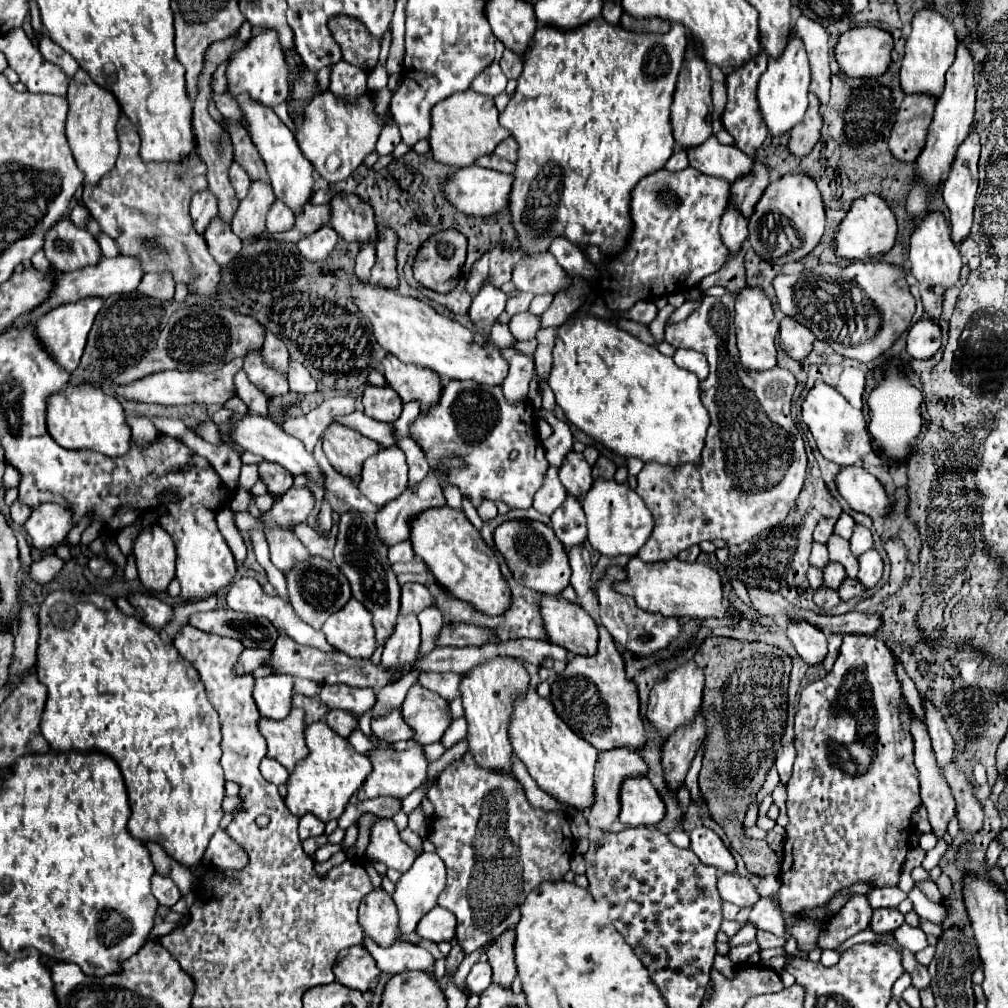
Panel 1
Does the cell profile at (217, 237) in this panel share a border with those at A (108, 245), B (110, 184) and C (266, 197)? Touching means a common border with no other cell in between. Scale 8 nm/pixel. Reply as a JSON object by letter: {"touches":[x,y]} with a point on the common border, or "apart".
{"A":"apart","B":{"touches":[209,251]},"C":{"touches":[235,233]}}

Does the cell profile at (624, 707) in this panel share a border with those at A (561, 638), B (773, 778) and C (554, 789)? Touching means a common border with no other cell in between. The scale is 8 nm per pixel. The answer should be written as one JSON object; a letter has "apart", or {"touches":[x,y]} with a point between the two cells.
{"A":{"touches":[597,645]},"B":"apart","C":{"touches":[570,727]}}

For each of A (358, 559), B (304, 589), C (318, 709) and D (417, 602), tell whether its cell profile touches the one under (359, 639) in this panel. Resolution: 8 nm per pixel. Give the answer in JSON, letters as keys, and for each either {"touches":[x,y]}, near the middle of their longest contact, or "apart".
{"A":{"touches":[370,616]},"B":{"touches":[334,613]},"C":"apart","D":"apart"}

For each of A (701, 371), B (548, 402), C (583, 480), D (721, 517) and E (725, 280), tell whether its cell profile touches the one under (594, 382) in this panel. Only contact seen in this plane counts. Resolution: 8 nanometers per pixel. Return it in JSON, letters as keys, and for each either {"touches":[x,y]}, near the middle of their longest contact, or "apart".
{"A":{"touches":[686,368]},"B":{"touches":[552,392]},"C":"apart","D":{"touches":[704,439]},"E":"apart"}

